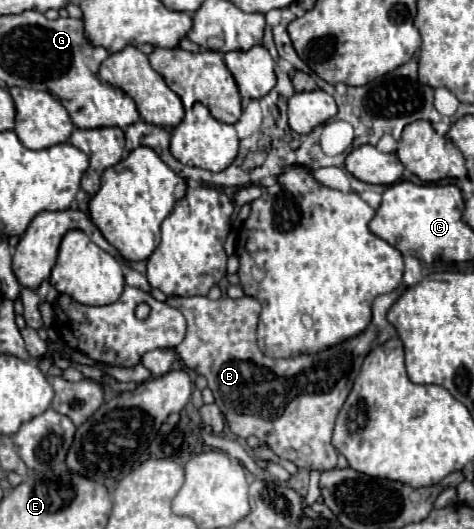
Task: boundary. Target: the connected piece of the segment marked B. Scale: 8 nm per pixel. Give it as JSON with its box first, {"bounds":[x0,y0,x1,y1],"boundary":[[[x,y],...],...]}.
{"bounds":[167,294,397,472],"boundary":[[[393,294],[375,298],[373,320],[363,334],[315,356],[301,354],[285,360],[267,358],[259,350],[255,334],[261,304],[251,296],[243,296],[239,300],[171,296],[167,298],[167,304],[181,310],[187,320],[187,336],[175,348],[177,356],[183,360],[185,368],[207,378],[215,404],[227,418],[231,432],[239,438],[247,438],[251,434],[259,436],[279,458],[291,460],[299,468],[325,472],[337,466],[337,450],[331,444],[335,418],[351,392],[365,356],[375,346],[397,334],[395,326],[387,322],[387,312],[393,306]]]}

